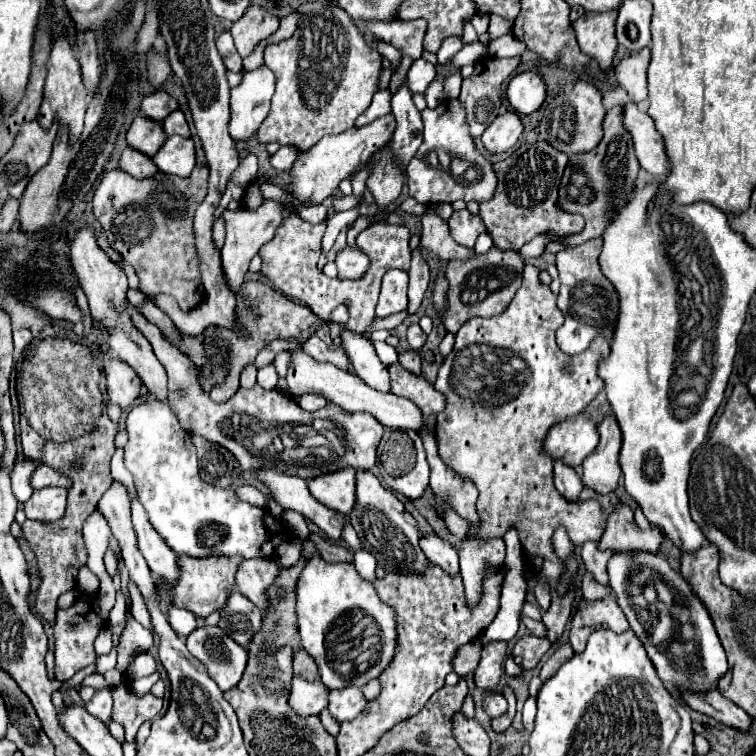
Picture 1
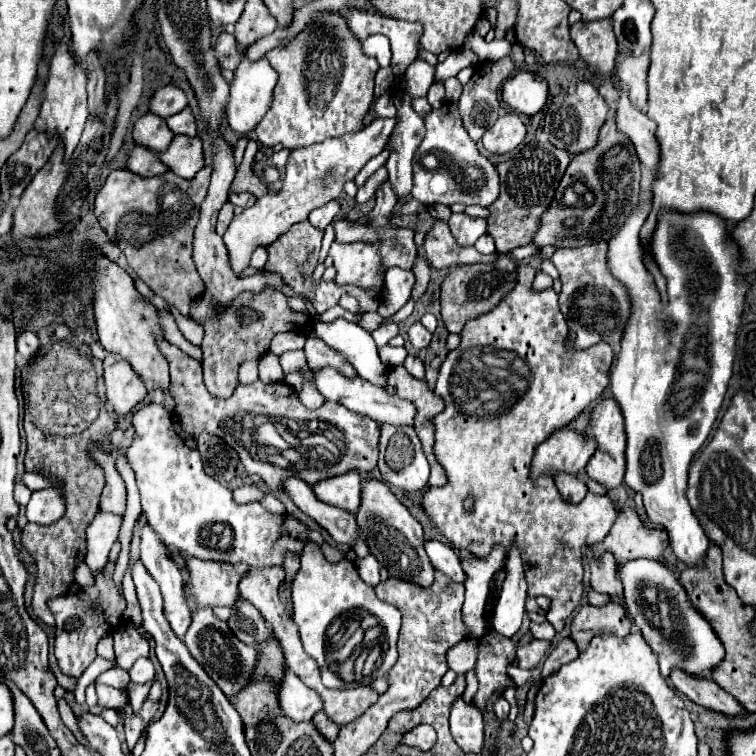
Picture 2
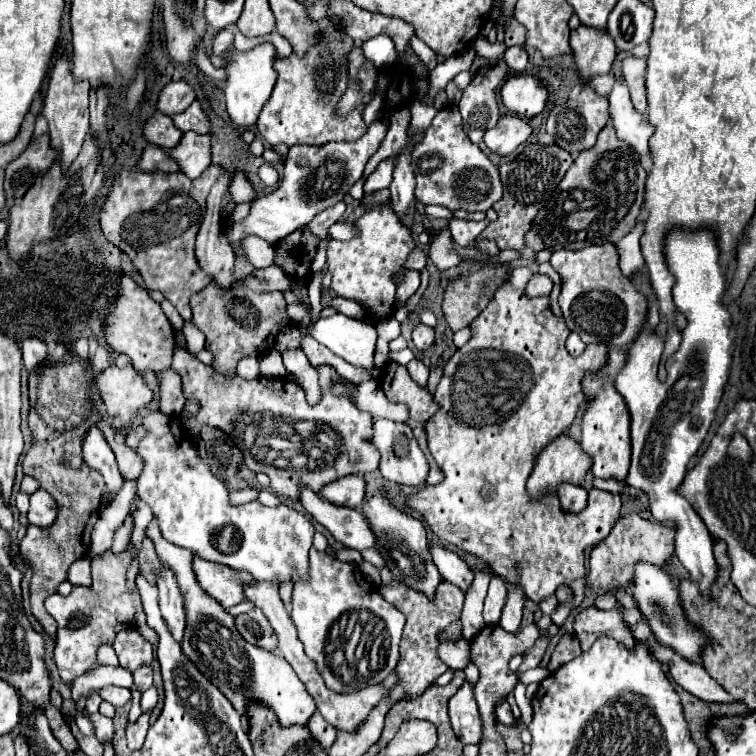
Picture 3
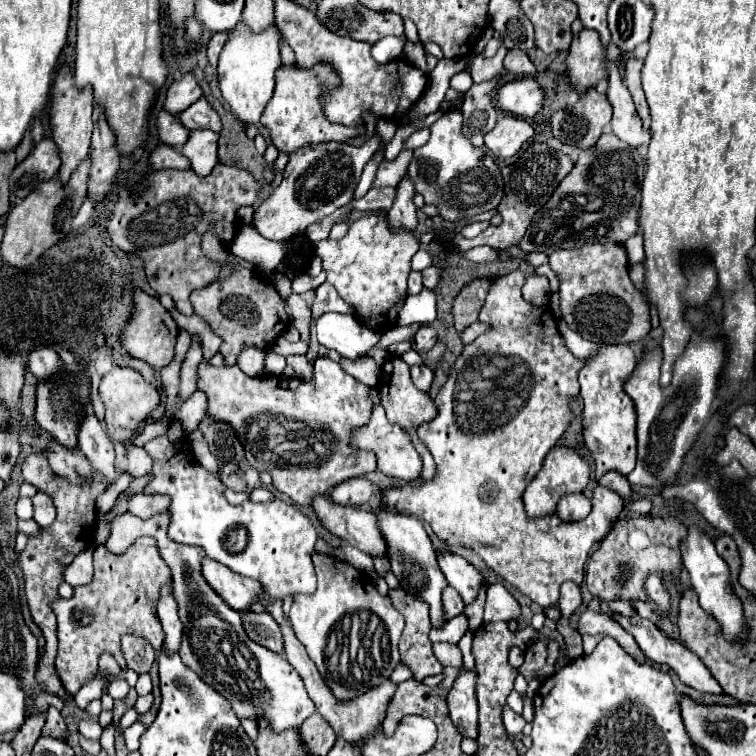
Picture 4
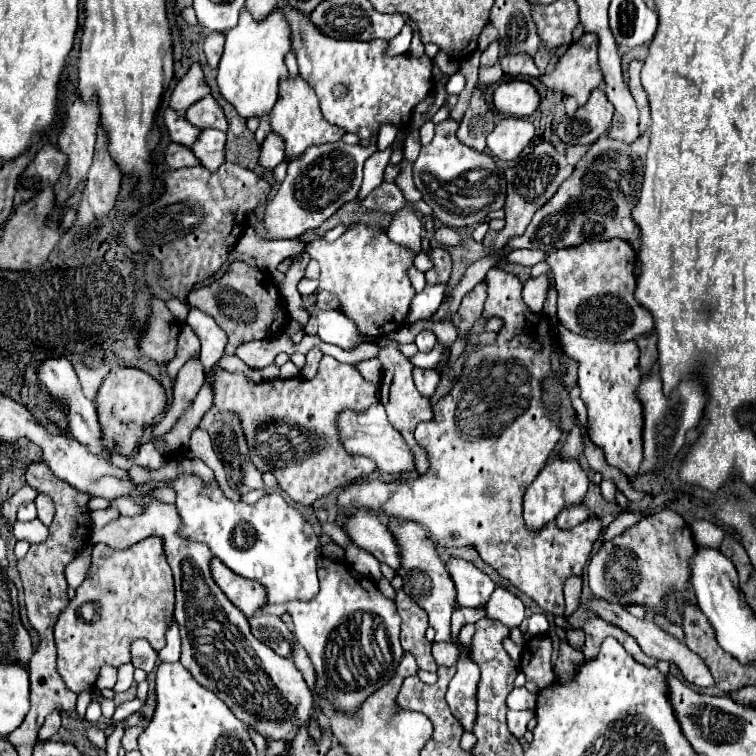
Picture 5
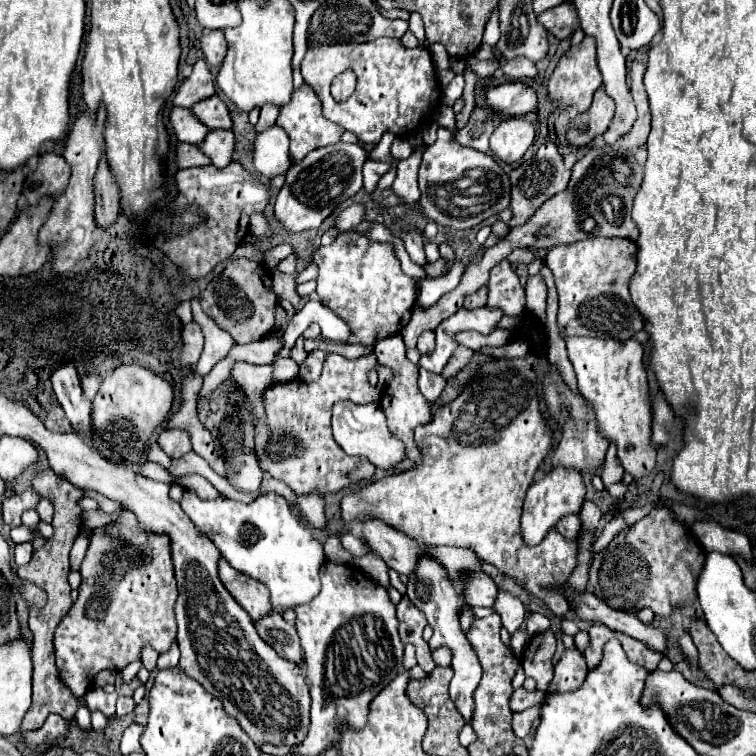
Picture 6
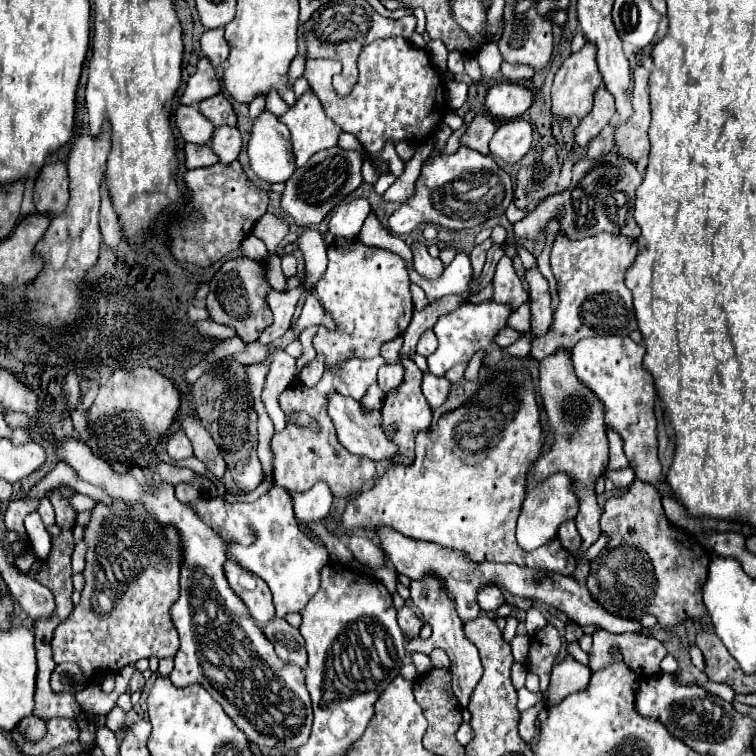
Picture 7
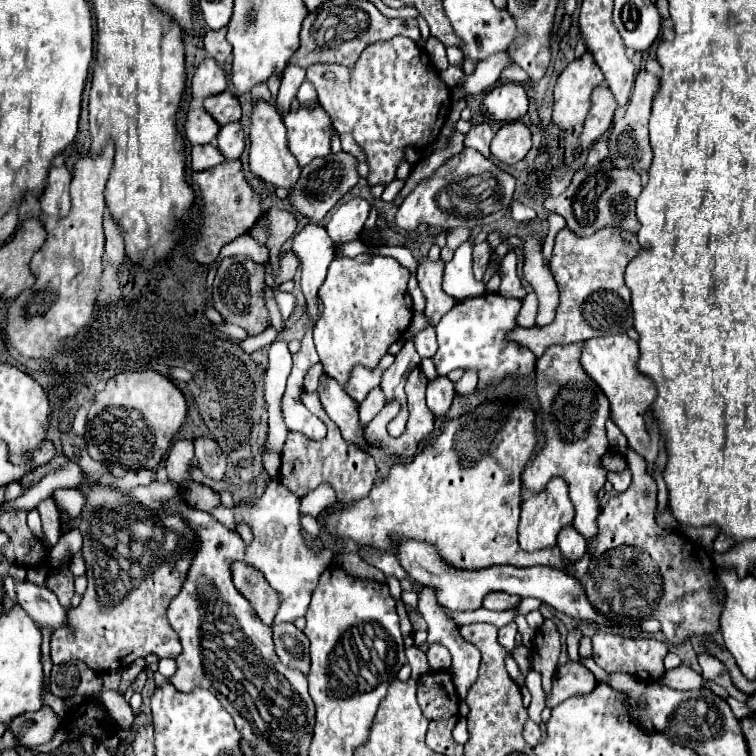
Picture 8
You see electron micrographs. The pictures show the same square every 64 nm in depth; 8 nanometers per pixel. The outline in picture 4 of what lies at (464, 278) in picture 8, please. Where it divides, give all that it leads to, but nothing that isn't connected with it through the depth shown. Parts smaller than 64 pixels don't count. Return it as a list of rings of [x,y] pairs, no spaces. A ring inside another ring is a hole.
[[[422,290],[416,296],[408,296],[398,315],[399,326],[410,326],[414,322],[430,324],[436,320],[436,306],[434,306],[434,292]]]

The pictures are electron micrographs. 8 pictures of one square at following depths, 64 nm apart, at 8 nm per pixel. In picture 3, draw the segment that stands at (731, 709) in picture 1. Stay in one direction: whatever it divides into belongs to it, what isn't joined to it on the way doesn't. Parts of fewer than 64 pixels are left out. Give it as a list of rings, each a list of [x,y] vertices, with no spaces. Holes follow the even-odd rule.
[[[656,644],[650,648],[652,656],[660,662],[666,662],[672,668],[672,680],[682,686],[692,696],[704,700],[704,702],[716,702],[716,704],[734,704],[736,700],[716,682],[708,676],[708,672],[700,664],[692,664],[678,654],[674,654],[670,648]]]

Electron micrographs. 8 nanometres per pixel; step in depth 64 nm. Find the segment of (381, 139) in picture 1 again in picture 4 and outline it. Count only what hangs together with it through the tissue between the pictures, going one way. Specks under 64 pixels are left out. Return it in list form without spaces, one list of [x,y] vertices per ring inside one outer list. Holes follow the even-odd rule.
[[[374,132],[360,146],[326,142],[326,144],[304,146],[292,152],[284,168],[282,174],[284,178],[280,186],[256,208],[252,216],[252,226],[256,228],[256,232],[276,242],[290,240],[296,234],[302,234],[310,224],[332,214],[336,208],[352,202],[352,194],[360,182],[360,174],[366,162],[378,150],[378,146],[380,146],[380,134]]]

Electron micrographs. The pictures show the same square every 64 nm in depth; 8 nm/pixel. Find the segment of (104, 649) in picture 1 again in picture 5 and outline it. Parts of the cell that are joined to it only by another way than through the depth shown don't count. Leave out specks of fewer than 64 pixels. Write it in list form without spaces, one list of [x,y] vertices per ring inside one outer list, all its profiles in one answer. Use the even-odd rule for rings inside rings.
[[[104,664],[104,666],[100,668],[100,676],[98,676],[98,680],[96,680],[96,688],[98,688],[98,690],[112,688],[112,686],[116,684],[116,674],[118,674],[118,670],[116,670],[114,666]]]

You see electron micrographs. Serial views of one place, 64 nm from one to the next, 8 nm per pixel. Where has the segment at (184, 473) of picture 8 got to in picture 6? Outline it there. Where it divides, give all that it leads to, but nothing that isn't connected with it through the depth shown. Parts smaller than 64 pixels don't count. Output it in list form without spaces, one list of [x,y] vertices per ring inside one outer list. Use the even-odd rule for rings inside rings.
[[[162,430],[158,434],[158,444],[170,458],[182,458],[192,450],[190,436],[184,430]]]

